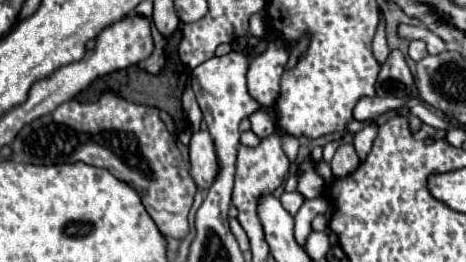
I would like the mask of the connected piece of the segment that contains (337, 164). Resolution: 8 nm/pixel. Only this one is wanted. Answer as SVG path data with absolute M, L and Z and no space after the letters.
M344 143L338 147L330 167L332 167L332 175L334 177L348 177L348 173L352 173L356 167L360 165L360 159L354 151L354 145L352 143Z

